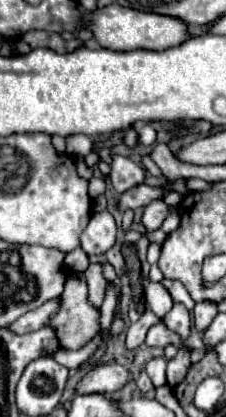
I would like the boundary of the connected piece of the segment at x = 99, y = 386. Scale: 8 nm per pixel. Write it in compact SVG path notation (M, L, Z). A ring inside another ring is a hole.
M109 363L101 365L93 371L89 371L77 385L77 393L117 393L127 381L131 379L131 373L119 365L119 363Z

